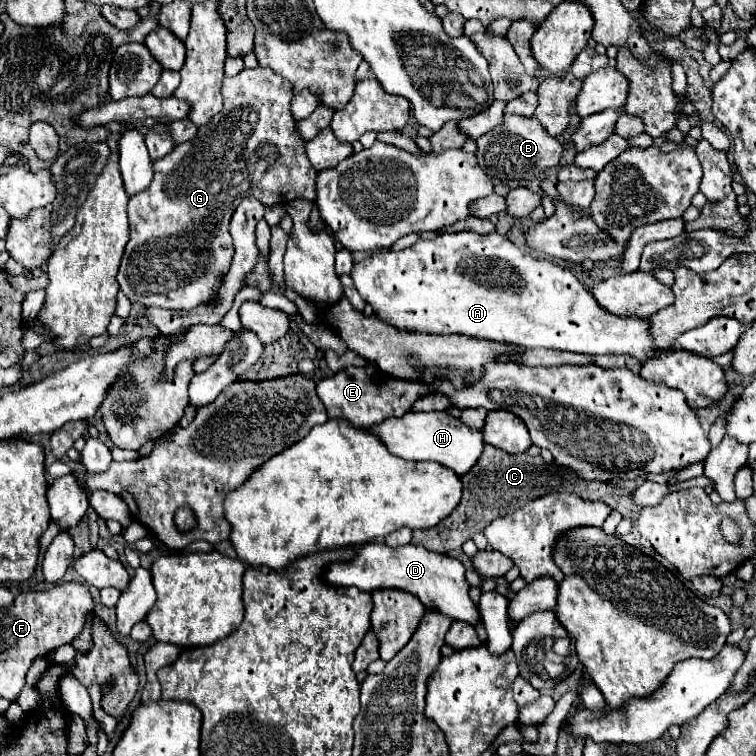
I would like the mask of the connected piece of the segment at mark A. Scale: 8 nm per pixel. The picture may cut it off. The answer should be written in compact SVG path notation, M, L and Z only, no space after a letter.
M455 232L455 234L441 234L435 240L417 240L413 246L401 250L401 252L391 252L391 250L383 250L383 252L375 252L369 258L365 258L363 262L357 262L351 270L351 278L355 282L355 288L359 290L361 298L365 302L369 302L375 310L377 316L387 318L389 324L397 326L399 330L413 330L413 332L425 332L425 334L465 334L465 336L475 336L475 338L487 338L487 340L495 340L495 342L507 342L507 344L515 344L521 348L555 348L555 350L569 350L569 352L579 352L579 354L625 354L631 358L637 358L639 362L647 362L651 358L657 358L661 352L667 352L663 348L657 348L653 344L651 338L651 322L649 320L641 320L641 318L619 318L619 316L611 316L609 312L603 312L603 308L599 308L599 304L595 304L595 298L589 294L589 290L573 276L571 270L553 264L551 260L543 260L543 258L535 258L529 252L521 252L513 242L509 242L505 236L491 232L487 236L475 234L475 232Z

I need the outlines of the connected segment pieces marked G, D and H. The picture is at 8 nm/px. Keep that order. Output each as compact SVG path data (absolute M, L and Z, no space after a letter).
M255 66L253 70L241 70L237 76L233 78L225 78L223 80L223 110L205 126L199 128L199 136L195 136L195 140L177 144L173 148L173 152L169 152L167 156L163 156L161 160L155 160L153 170L155 170L155 178L151 182L151 186L147 188L147 192L129 198L129 226L131 226L131 240L125 246L125 254L119 266L119 286L123 290L123 294L131 300L131 304L143 304L143 306L159 306L159 308L177 308L177 310L191 310L199 304L205 304L211 300L211 292L217 288L223 272L229 270L231 266L231 258L233 258L233 240L229 234L229 220L231 214L235 212L235 208L239 206L239 202L243 198L255 196L259 202L263 202L265 206L273 206L273 204L287 204L295 198L307 198L307 200L315 200L315 176L317 170L311 168L311 162L307 160L305 154L305 140L299 136L297 132L297 120L291 114L291 98L293 98L293 86L291 82L287 82L283 76L275 74L271 68L263 68L263 66Z
M381 544L355 546L355 560L347 564L331 564L325 570L325 580L335 586L355 586L363 592L375 592L383 588L401 590L413 594L421 600L427 610L435 610L451 620L463 620L471 626L481 624L481 614L477 604L469 596L469 584L465 580L465 566L447 554L431 552L423 546L407 544L399 548L389 548Z
M409 412L407 416L389 418L383 420L381 424L375 424L371 432L379 436L379 440L393 456L415 460L415 462L421 460L437 462L453 470L457 476L463 476L473 468L473 464L477 462L485 446L481 430L467 428L465 424L461 424L459 418L451 416L449 412Z

